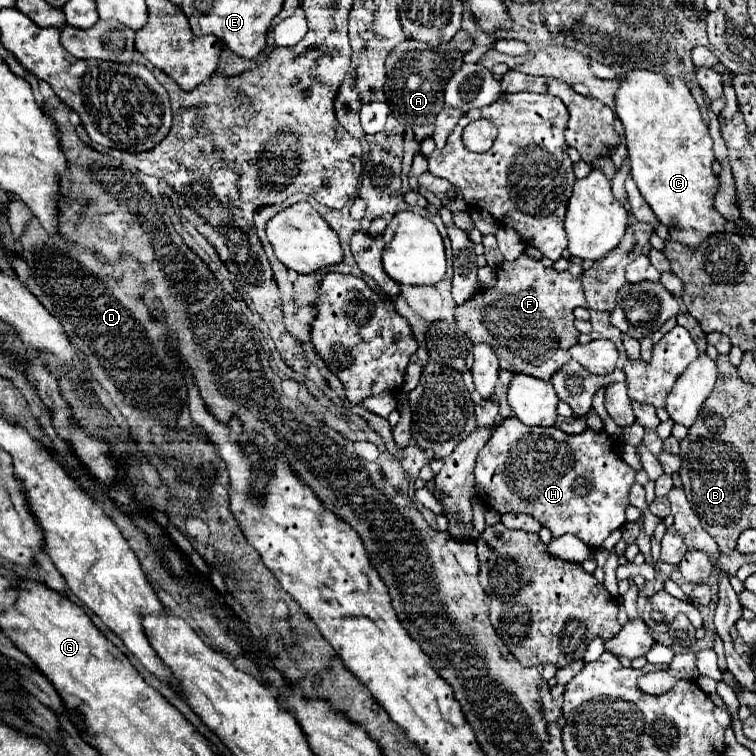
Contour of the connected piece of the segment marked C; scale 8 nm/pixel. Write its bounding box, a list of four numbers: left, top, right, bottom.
[615,68,725,246]

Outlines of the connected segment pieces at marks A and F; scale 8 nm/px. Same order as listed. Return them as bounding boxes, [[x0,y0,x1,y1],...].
[[385,30,475,142],[455,254,587,380]]

